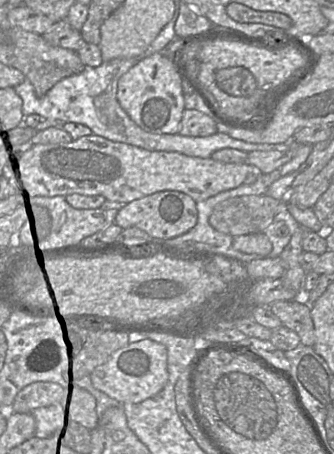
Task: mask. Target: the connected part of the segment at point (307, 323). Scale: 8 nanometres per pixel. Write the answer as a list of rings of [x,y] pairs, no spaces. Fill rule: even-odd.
[[[288,300],[275,301],[269,307],[280,319],[283,326],[297,333],[300,344],[313,347],[315,342],[314,324],[308,305]]]

